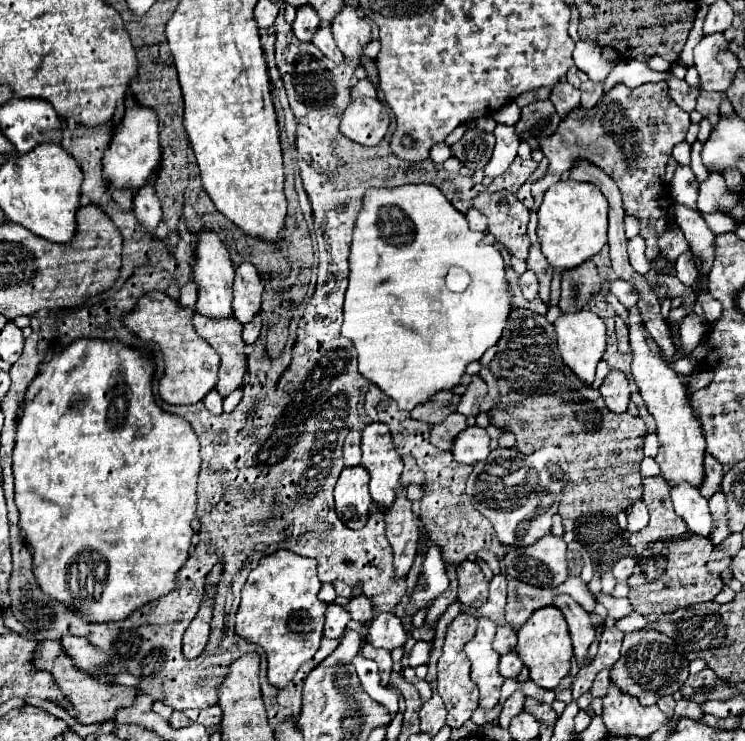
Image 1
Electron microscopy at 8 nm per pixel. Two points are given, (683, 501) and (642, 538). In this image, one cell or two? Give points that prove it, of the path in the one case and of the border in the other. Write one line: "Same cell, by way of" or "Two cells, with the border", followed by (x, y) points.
Two cells, with the border (671, 488), (671, 500), (674, 506), (674, 511), (686, 522), (686, 525), (688, 525), (689, 527), (690, 533)

